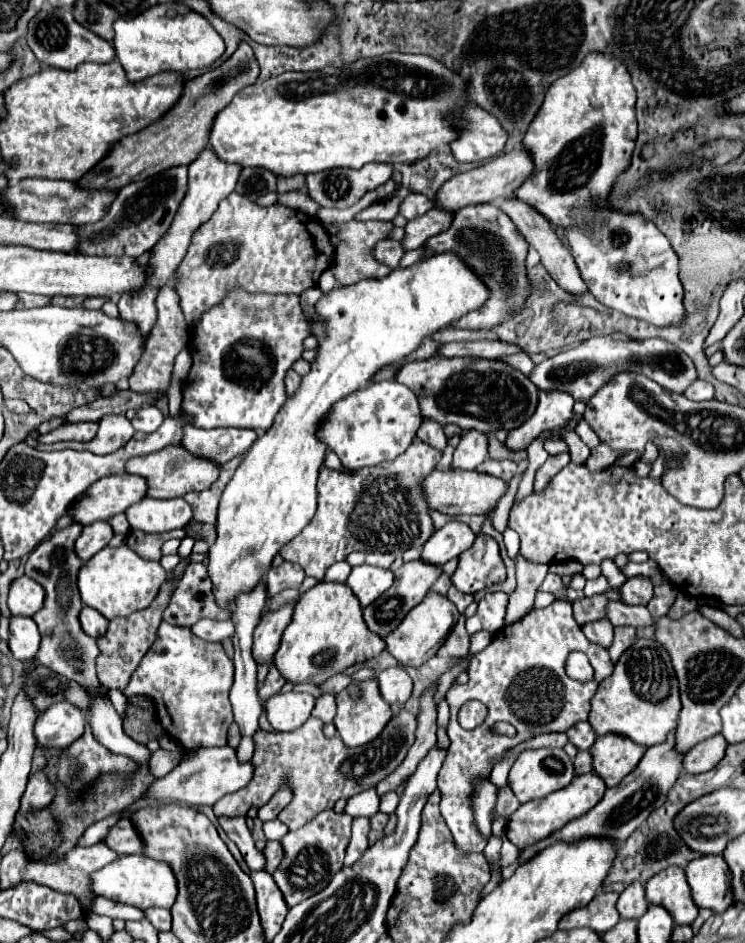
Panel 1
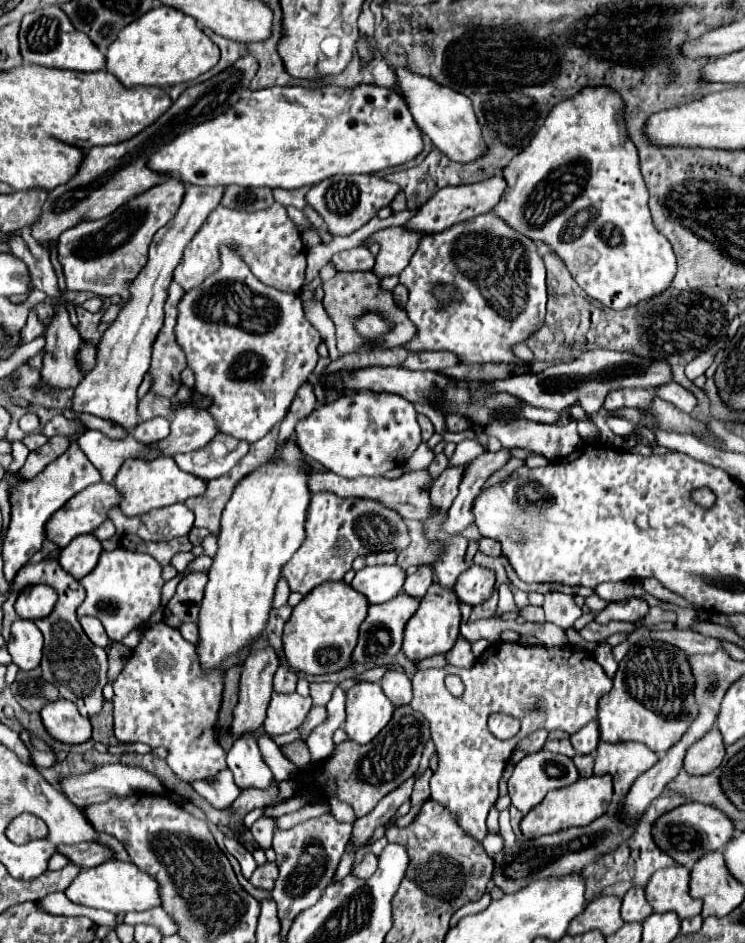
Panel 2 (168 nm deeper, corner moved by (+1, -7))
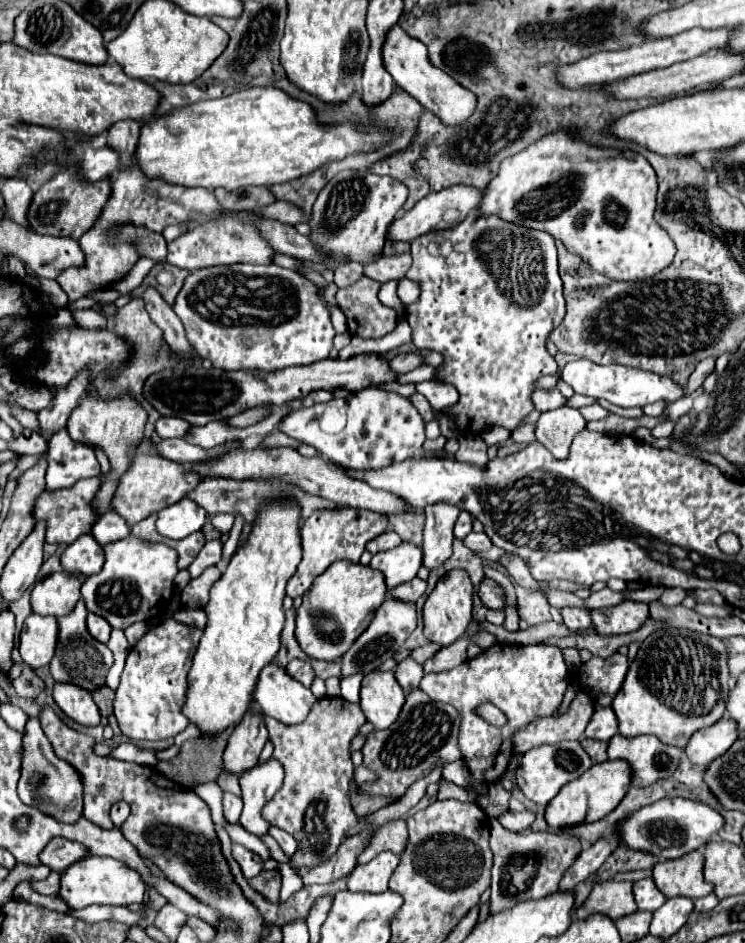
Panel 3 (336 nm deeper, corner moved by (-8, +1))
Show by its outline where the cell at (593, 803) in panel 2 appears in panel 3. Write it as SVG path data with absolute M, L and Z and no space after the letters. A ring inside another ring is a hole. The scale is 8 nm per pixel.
M607 760L601 764L593 764L585 774L581 774L577 782L569 782L569 786L563 786L561 794L557 794L553 802L549 802L545 812L547 824L557 832L583 822L597 822L599 818L615 810L617 804L623 800L629 788L629 778L631 778L631 770L629 770L629 762L625 760Z

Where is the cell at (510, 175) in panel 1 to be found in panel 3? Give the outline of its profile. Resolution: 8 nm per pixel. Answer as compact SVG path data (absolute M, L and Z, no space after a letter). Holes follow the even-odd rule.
M451 186L441 192L429 194L423 200L419 200L411 210L403 212L403 216L395 218L387 230L387 240L391 242L411 242L427 232L435 230L447 230L451 226L457 226L463 222L469 214L469 210L475 210L481 202L481 190L475 190L471 186Z

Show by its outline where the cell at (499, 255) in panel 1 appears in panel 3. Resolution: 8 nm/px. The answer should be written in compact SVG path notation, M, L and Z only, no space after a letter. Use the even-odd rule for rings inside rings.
M471 212L461 224L457 224L457 226L453 226L449 230L429 232L429 234L423 234L417 240L413 240L411 242L411 256L413 256L413 264L411 264L409 272L407 272L407 278L419 284L421 294L419 294L417 302L407 306L405 320L409 322L409 326L413 330L413 342L415 342L417 348L431 348L431 350L437 350L443 356L443 368L435 370L435 380L445 382L445 384L453 384L457 388L457 392L459 392L459 402L449 406L449 408L445 408L443 414L449 414L449 418L453 418L453 422L457 422L459 434L481 434L489 426L503 426L507 430L515 430L517 426L523 424L525 416L535 410L535 406L531 402L531 394L535 390L535 382L541 376L557 374L557 370L559 370L555 358L547 352L547 346L545 346L549 334L565 318L563 282L561 282L559 270L557 270L557 248L555 248L553 238L547 232L529 230L529 228L505 222L505 220L497 218L497 216L479 216L477 212Z

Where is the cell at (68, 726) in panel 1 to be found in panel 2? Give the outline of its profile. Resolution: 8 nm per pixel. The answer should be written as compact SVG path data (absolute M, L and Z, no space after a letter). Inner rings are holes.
M64 698L44 706L40 716L48 734L58 742L84 744L86 740L90 740L92 734L90 720L82 718L76 706Z

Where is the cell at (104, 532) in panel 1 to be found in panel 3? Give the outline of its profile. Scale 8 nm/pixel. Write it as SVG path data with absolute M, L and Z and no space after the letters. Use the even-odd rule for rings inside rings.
M83 534L73 544L67 546L67 550L61 556L61 566L69 574L79 572L81 576L91 576L91 574L95 574L95 572L99 572L103 568L103 548L95 542L95 538L91 534Z

